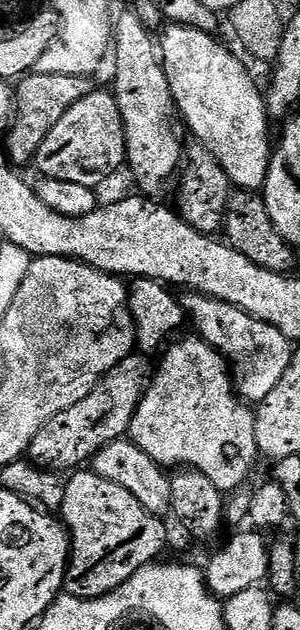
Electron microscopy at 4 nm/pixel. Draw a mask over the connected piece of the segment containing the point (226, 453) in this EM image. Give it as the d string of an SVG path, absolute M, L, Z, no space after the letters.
M198 337L182 339L180 338L178 341L172 342L162 352L162 355L164 354L163 360L157 363L157 370L154 372L153 378L143 396L143 400L139 402L139 408L131 422L129 438L132 443L137 445L137 449L144 451L154 463L160 464L164 468L194 469L205 473L205 477L209 477L209 481L213 481L213 485L217 485L219 491L224 493L238 492L242 488L239 486L250 477L251 470L255 467L255 462L260 462L261 459L261 452L257 449L257 437L255 436L255 411L244 400L239 398L239 392L236 384L233 382L232 372L229 370L228 360L224 359L215 348L210 347L203 339Z

